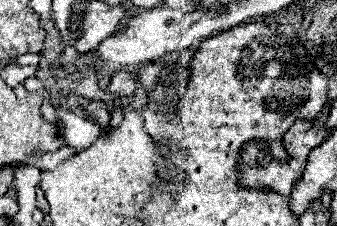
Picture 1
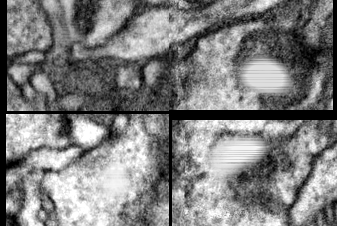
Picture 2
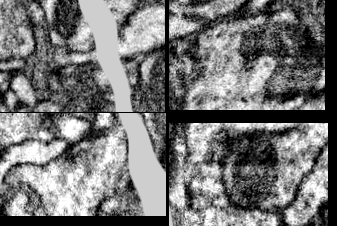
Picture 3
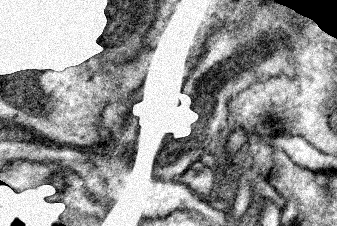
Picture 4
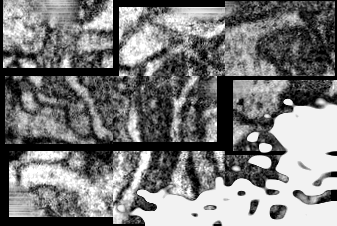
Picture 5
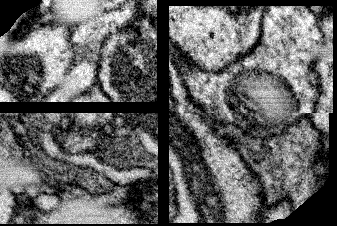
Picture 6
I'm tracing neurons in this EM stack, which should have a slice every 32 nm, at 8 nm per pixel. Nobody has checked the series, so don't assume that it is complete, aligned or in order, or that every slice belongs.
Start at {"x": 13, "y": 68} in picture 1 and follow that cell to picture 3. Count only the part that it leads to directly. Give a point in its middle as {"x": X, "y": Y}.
{"x": 1, "y": 80}

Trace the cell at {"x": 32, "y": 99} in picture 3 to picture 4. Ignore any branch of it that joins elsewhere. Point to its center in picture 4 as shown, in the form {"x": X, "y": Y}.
{"x": 270, "y": 223}

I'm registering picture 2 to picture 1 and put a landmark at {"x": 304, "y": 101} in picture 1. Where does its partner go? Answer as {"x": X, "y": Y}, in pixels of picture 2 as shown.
{"x": 300, "y": 99}

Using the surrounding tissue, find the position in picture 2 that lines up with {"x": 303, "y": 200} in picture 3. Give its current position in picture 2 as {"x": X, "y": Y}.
{"x": 306, "y": 202}

